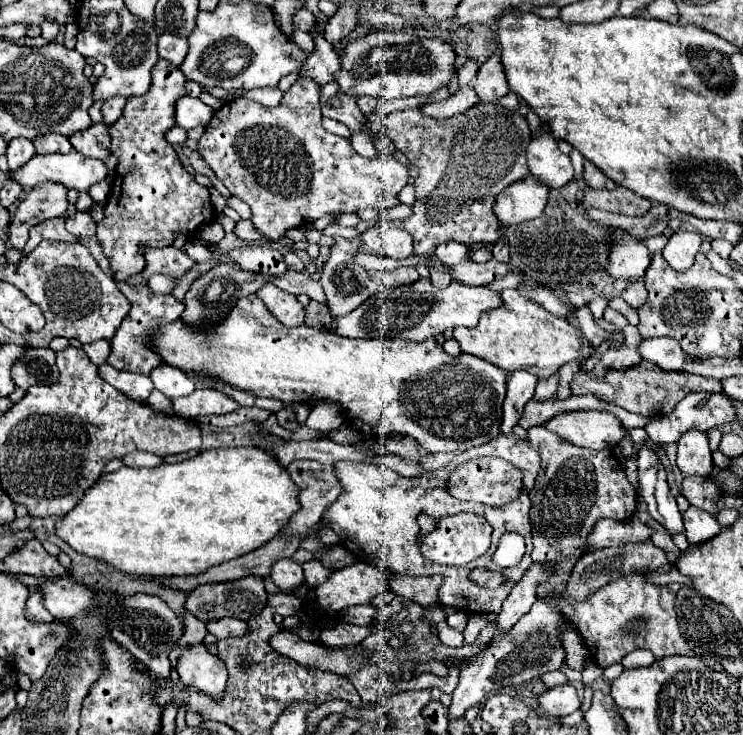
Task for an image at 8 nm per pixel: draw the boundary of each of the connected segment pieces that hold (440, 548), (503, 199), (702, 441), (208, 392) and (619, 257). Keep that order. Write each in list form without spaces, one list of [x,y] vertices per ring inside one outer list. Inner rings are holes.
[[[458,513],[452,517],[442,517],[436,521],[436,529],[418,537],[418,547],[424,557],[428,557],[434,563],[444,565],[468,565],[470,561],[484,555],[490,547],[490,535],[492,527],[480,517],[472,513]]]
[[[532,175],[524,181],[512,183],[496,197],[494,213],[502,225],[516,225],[536,219],[548,203],[548,189]]]
[[[686,431],[678,441],[678,469],[682,475],[708,475],[712,471],[712,453],[706,431]]]
[[[196,389],[188,397],[172,399],[176,415],[184,419],[198,419],[202,415],[224,415],[238,407],[234,399],[216,389]]]
[[[616,229],[612,241],[614,243],[612,243],[610,265],[608,265],[610,275],[614,279],[624,279],[624,281],[642,279],[646,267],[650,265],[648,249],[640,243],[640,239],[634,239],[620,229]]]

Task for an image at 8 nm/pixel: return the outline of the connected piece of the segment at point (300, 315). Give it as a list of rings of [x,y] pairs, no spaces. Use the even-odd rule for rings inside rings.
[[[266,283],[257,295],[266,303],[270,313],[276,319],[280,319],[284,325],[296,327],[296,325],[304,323],[304,307],[298,303],[298,299],[294,295],[282,291],[274,283]]]

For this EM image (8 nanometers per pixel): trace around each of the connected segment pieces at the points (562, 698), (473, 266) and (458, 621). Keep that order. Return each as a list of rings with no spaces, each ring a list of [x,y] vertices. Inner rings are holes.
[[[566,683],[540,693],[538,707],[550,717],[566,717],[580,707],[580,701],[578,701],[576,689],[570,683]]]
[[[490,259],[488,263],[460,263],[450,267],[452,279],[462,279],[468,285],[488,285],[494,279],[504,277],[508,271],[512,271],[510,263],[500,263],[496,259]]]
[[[456,611],[454,615],[450,615],[450,617],[446,619],[446,623],[448,623],[448,627],[452,627],[452,629],[456,629],[456,631],[464,631],[464,627],[466,627],[466,623],[468,623],[468,615],[466,615],[464,611]]]

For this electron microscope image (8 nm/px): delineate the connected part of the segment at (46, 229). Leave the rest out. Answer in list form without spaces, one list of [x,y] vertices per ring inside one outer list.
[[[56,217],[56,219],[44,221],[44,223],[32,227],[30,239],[28,239],[28,243],[26,243],[22,255],[30,253],[32,247],[36,247],[36,245],[38,245],[40,241],[44,241],[44,239],[50,239],[50,241],[66,241],[66,243],[78,241],[78,237],[74,237],[72,233],[68,233],[64,225],[66,225],[66,217]]]

